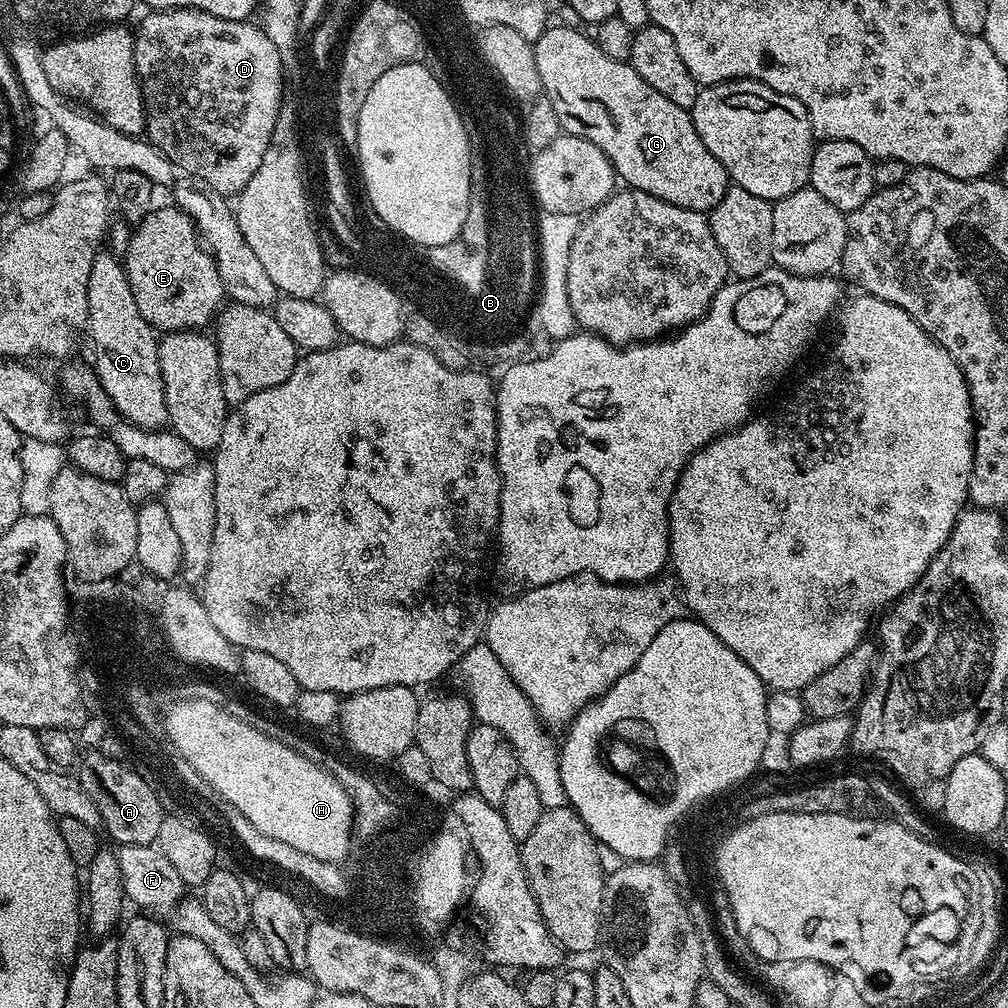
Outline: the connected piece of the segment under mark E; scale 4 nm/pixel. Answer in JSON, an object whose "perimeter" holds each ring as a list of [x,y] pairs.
{"perimeter":[[[153,207],[152,211],[146,214],[146,218],[142,218],[139,224],[135,225],[130,238],[130,248],[122,257],[122,263],[130,282],[130,290],[134,294],[134,302],[138,302],[142,318],[146,318],[146,322],[157,333],[207,329],[207,324],[209,327],[215,321],[216,313],[225,303],[225,290],[214,256],[201,243],[196,222],[178,207]]]}

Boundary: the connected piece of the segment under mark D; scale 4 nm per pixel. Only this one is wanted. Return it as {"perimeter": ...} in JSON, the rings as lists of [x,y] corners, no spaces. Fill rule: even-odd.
{"perimeter":[[[161,8],[149,11],[134,28],[134,62],[144,91],[144,114],[146,117],[146,139],[156,147],[181,173],[197,176],[212,186],[218,194],[232,198],[243,190],[246,182],[254,178],[266,150],[272,145],[274,126],[279,121],[280,104],[283,102],[286,85],[286,60],[280,56],[278,46],[266,36],[260,26],[248,20],[227,20],[209,12],[199,12],[193,8]]]}

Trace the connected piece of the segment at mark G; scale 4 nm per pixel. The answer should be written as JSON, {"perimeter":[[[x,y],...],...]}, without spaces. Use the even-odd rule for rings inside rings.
{"perimeter":[[[549,26],[534,41],[532,49],[534,62],[538,62],[543,99],[548,99],[557,122],[564,127],[561,129],[569,136],[581,136],[594,142],[594,146],[610,158],[617,177],[623,183],[625,180],[629,189],[654,194],[654,198],[662,198],[674,206],[705,214],[718,206],[722,194],[726,194],[730,186],[728,171],[718,158],[714,158],[714,154],[710,154],[710,150],[706,150],[706,142],[702,142],[689,109],[677,106],[670,102],[670,98],[658,94],[658,90],[654,90],[654,86],[650,86],[650,82],[646,82],[646,78],[642,78],[629,61],[615,60],[602,54],[595,39],[576,28]]]}

